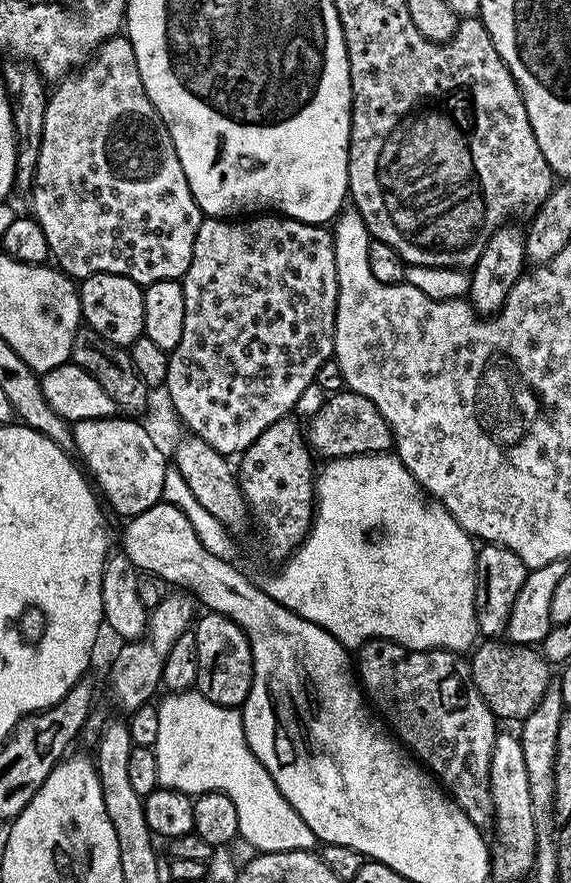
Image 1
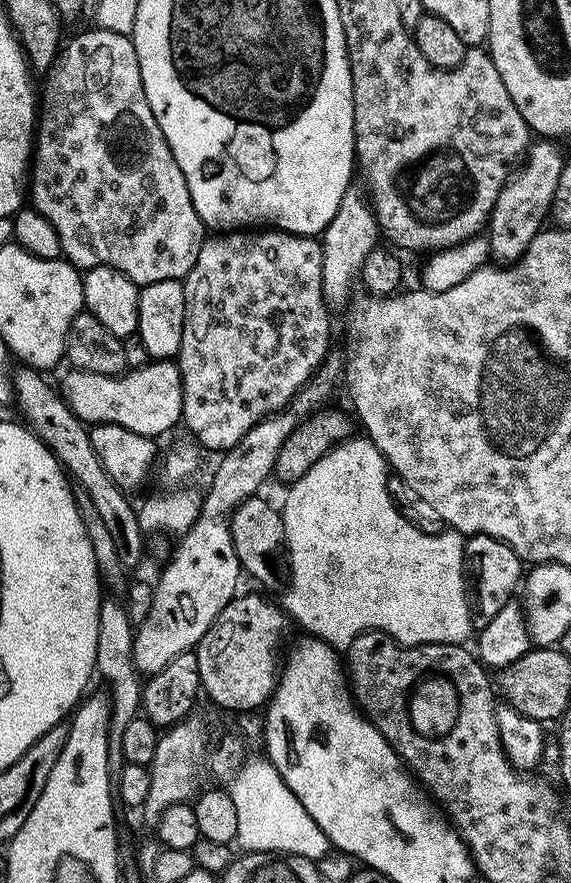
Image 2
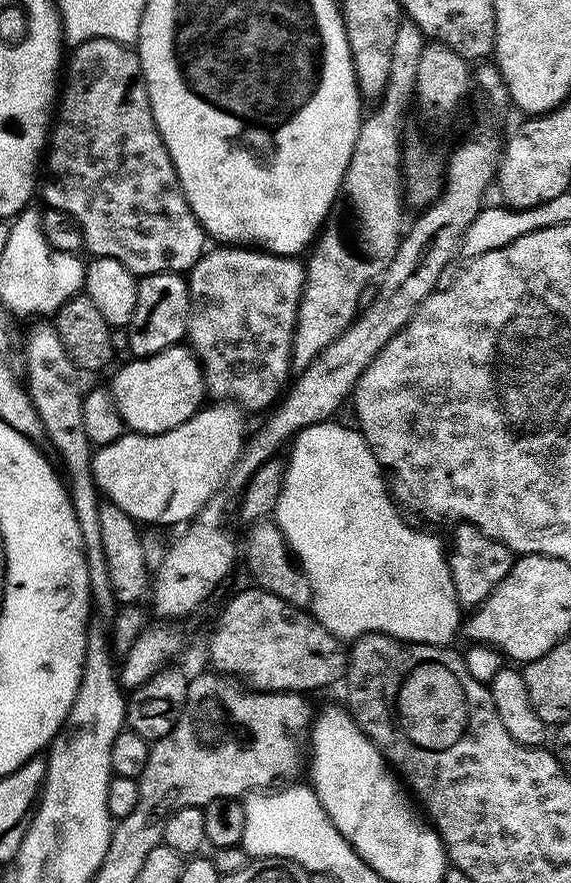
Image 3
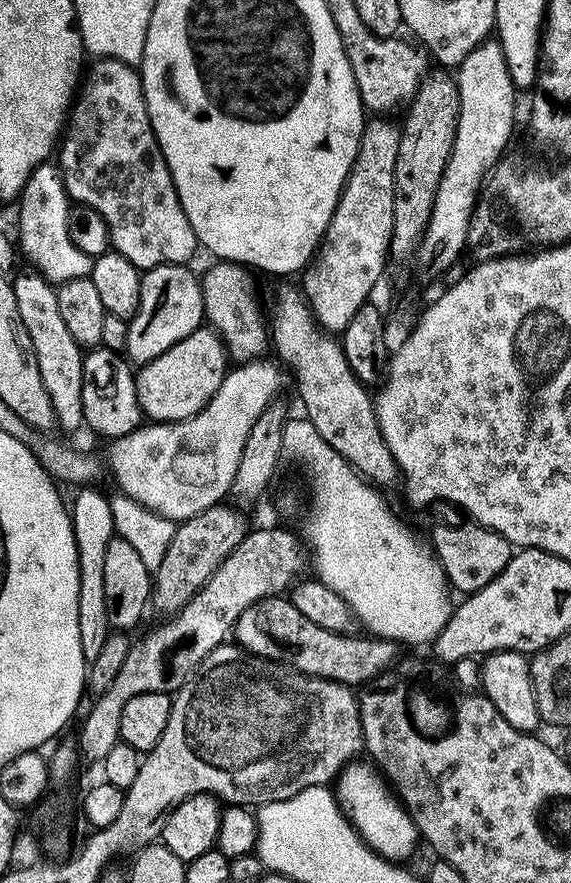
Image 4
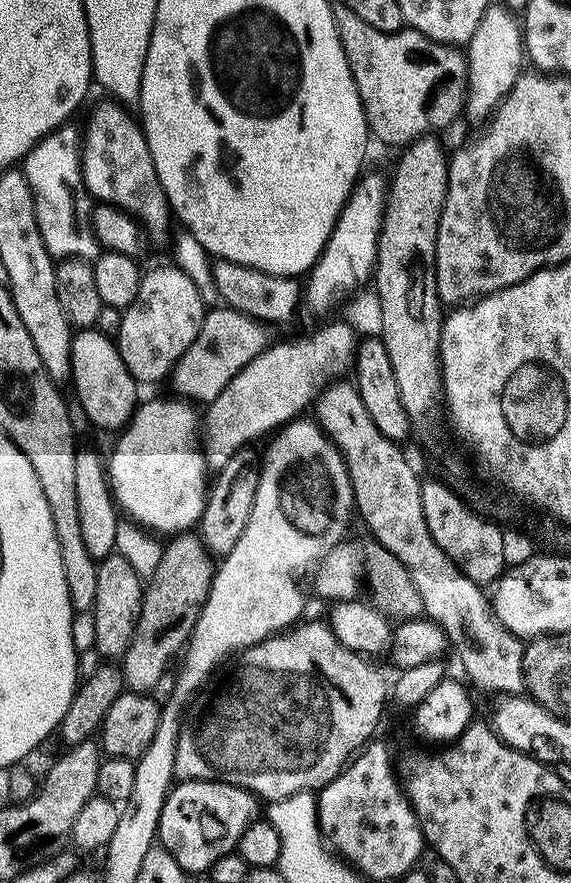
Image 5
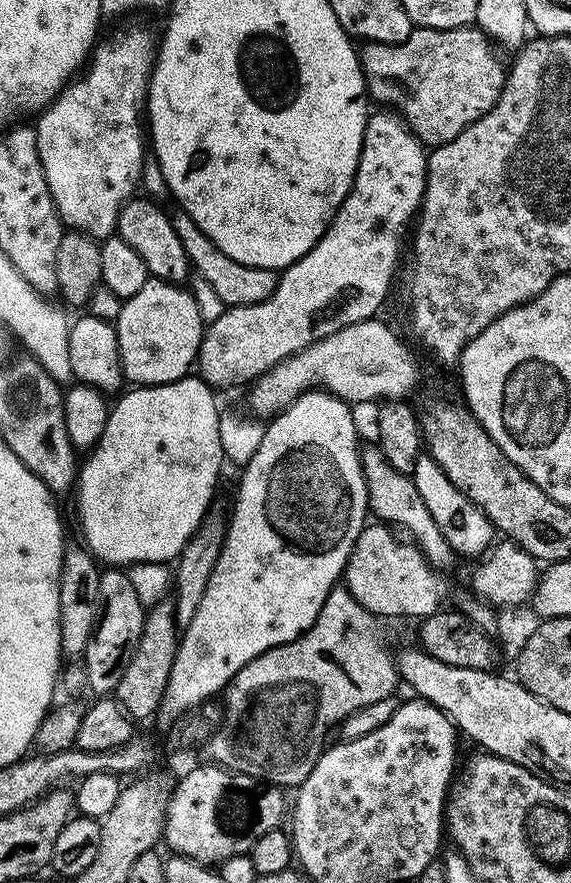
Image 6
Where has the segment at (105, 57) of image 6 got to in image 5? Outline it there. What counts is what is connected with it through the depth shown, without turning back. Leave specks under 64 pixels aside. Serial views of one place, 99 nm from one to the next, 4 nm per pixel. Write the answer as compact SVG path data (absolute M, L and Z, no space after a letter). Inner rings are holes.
M61 126L55 128L46 138L42 138L30 149L22 161L22 170L30 182L34 194L34 208L38 214L38 228L42 230L42 240L54 258L76 256L79 260L95 261L102 249L91 223L80 225L76 221L76 200L72 192L81 191L84 172L80 169L80 149L82 132L79 127Z

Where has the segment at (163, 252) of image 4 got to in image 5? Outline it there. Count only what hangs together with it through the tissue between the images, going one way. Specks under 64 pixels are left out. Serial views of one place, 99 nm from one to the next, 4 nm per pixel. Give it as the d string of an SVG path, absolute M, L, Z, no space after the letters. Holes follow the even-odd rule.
M112 98L104 99L108 100L102 101L93 110L88 125L82 128L80 169L84 172L83 187L86 192L88 188L90 195L97 196L97 201L116 204L130 213L151 239L153 236L156 240L167 241L173 231L174 213L168 205L158 170L154 170L154 158L150 158L150 146L144 137L144 129L123 103Z

